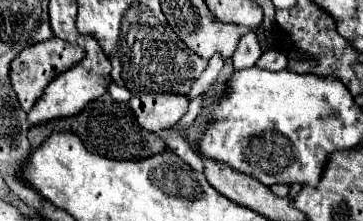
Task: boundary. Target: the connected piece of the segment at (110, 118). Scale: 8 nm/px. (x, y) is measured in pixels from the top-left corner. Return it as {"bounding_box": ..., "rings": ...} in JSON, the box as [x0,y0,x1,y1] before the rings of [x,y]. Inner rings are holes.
{"bounding_box":[29,95,165,161],"rings":[[[103,95],[101,99],[89,103],[77,115],[77,119],[73,119],[73,117],[57,119],[55,123],[45,123],[45,125],[39,125],[39,127],[31,127],[29,129],[29,143],[31,143],[31,147],[33,149],[41,147],[45,143],[45,139],[51,133],[55,133],[55,131],[71,131],[71,133],[75,133],[79,139],[83,139],[85,147],[91,153],[105,155],[109,159],[141,161],[141,159],[149,159],[153,155],[159,155],[161,151],[165,151],[165,141],[157,133],[149,133],[143,127],[139,127],[139,123],[133,117],[131,107],[127,103],[113,101],[109,95]]]}

